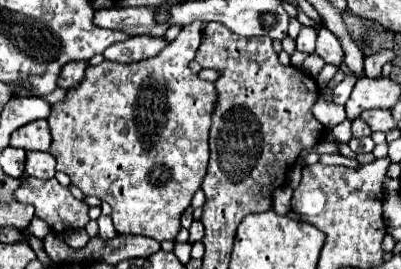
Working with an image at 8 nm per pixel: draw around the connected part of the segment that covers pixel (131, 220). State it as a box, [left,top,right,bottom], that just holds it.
[48,21,216,241]

